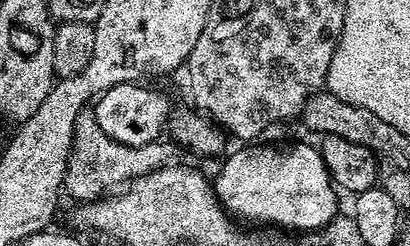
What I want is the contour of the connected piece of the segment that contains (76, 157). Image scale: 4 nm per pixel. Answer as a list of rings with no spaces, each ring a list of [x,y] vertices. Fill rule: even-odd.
[[[92,109],[79,112],[75,120],[73,147],[69,150],[69,159],[65,169],[64,189],[71,197],[82,202],[93,202],[118,188],[124,187],[134,178],[142,178],[147,172],[157,170],[160,166],[168,166],[174,161],[172,141],[158,140],[142,146],[119,144],[119,140],[111,140],[103,128],[99,128]]]

